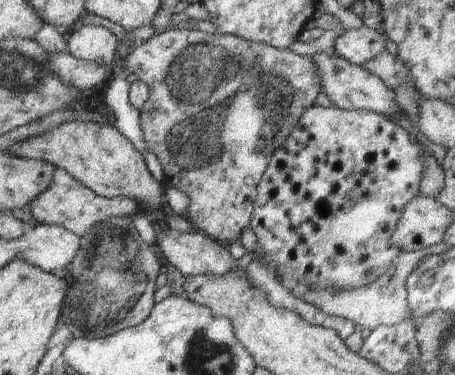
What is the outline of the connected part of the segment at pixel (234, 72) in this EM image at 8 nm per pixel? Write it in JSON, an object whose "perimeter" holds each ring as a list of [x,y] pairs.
{"perimeter":[[[176,28],[163,31],[161,34],[157,34],[146,42],[141,43],[139,47],[133,46],[133,51],[127,57],[121,60],[117,59],[115,63],[109,63],[109,65],[82,61],[68,52],[47,52],[47,59],[49,59],[48,71],[51,71],[51,75],[63,79],[63,83],[71,83],[75,87],[75,91],[95,88],[95,86],[103,83],[120,65],[122,65],[123,69],[127,69],[128,73],[134,73],[140,81],[147,85],[149,89],[148,102],[140,110],[141,131],[143,131],[143,139],[147,143],[147,149],[161,163],[166,185],[173,185],[175,189],[181,189],[187,195],[187,199],[189,199],[188,222],[197,231],[211,237],[211,239],[220,244],[224,244],[226,247],[239,240],[241,233],[249,227],[253,212],[253,201],[257,197],[257,186],[269,164],[269,159],[271,159],[277,149],[283,147],[287,137],[291,135],[291,131],[295,129],[303,113],[315,105],[318,94],[323,91],[321,89],[319,69],[317,69],[311,57],[296,55],[289,48],[278,49],[265,43],[247,41],[241,39],[241,37],[235,37],[235,35],[205,33],[200,30],[193,31]]]}

